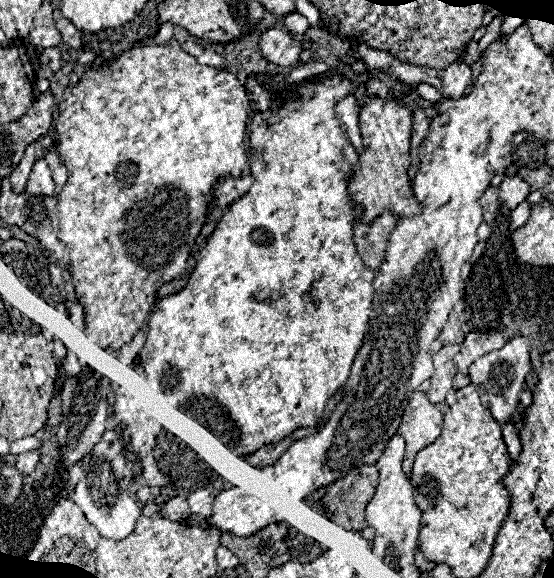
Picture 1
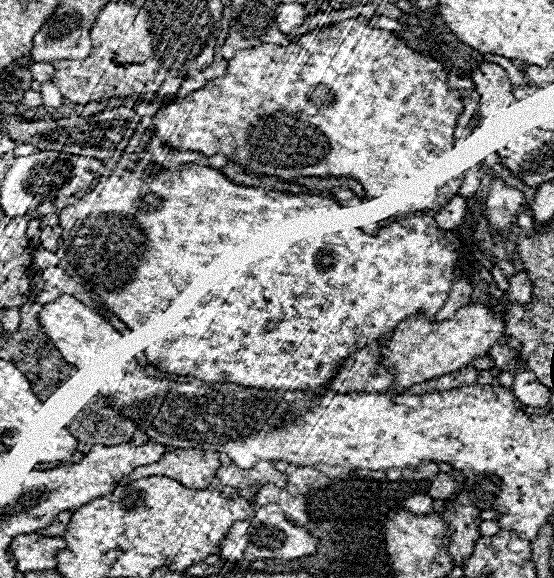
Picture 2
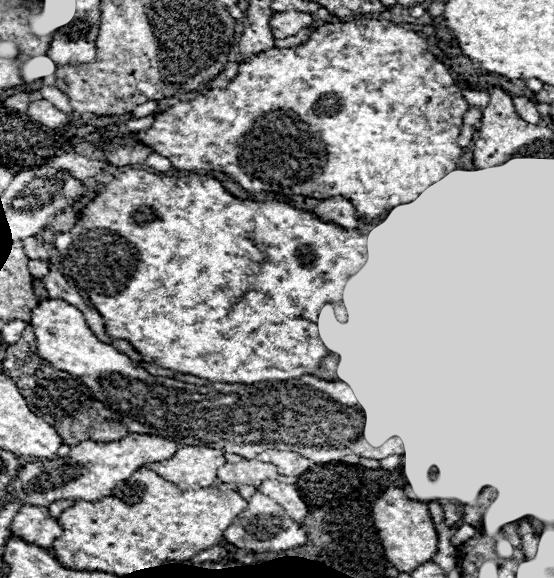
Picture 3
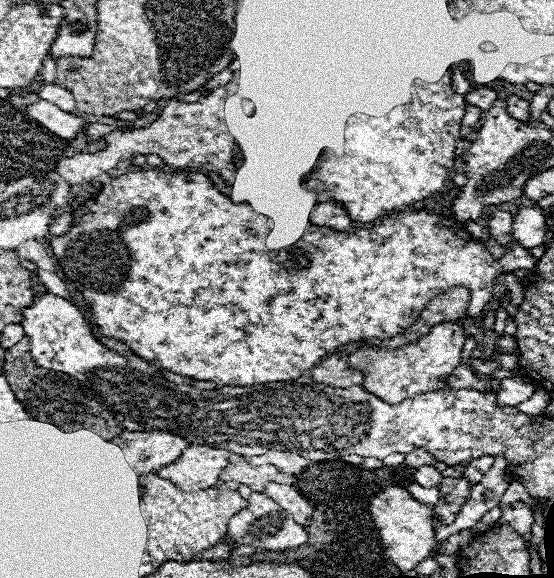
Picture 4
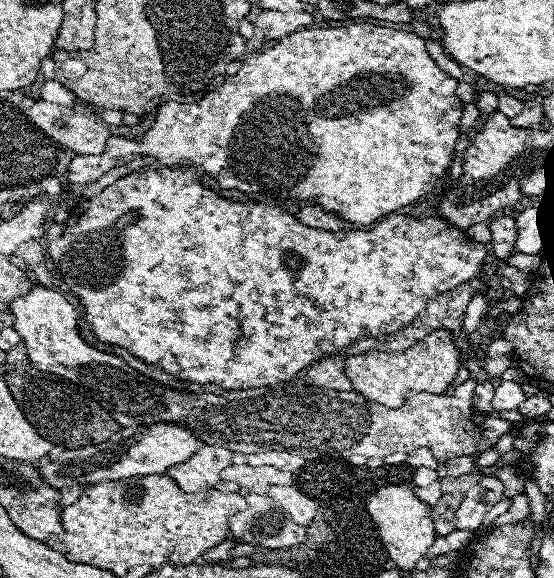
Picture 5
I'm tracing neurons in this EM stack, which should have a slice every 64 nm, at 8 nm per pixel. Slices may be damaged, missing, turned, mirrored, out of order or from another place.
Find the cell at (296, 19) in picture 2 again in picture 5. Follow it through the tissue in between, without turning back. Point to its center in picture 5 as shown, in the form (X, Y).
(275, 24)

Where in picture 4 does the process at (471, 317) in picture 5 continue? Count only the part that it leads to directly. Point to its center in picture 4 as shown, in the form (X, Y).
(235, 293)

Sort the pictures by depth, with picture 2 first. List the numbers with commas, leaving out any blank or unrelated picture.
2, 1, 3, 4, 5

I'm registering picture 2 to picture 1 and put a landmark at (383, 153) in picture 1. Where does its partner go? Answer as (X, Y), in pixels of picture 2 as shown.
(436, 350)

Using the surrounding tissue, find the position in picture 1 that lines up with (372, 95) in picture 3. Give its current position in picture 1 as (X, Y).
(132, 128)

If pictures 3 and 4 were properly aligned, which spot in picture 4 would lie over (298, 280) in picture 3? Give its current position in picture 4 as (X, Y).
(298, 280)

